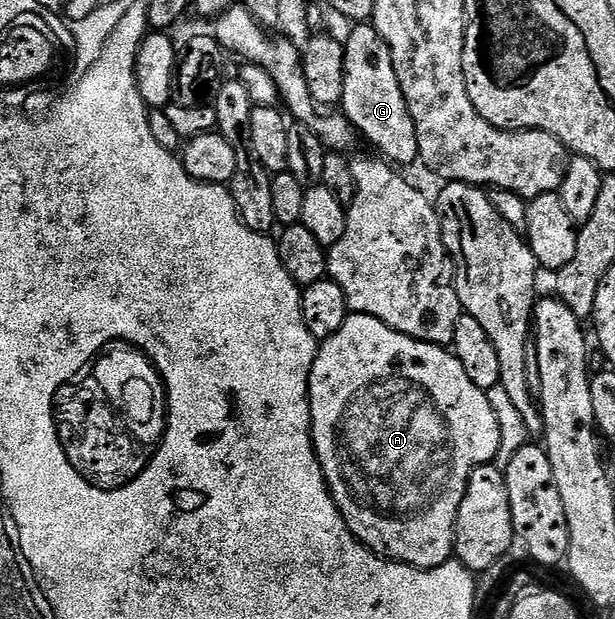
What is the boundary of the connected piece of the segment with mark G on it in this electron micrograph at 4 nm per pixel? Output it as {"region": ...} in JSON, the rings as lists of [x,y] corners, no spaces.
{"region":[[[356,24],[351,29],[344,42],[342,113],[363,137],[365,134],[372,141],[377,155],[397,167],[408,166],[412,161],[415,163],[420,156],[418,132],[414,128],[414,116],[410,116],[406,96],[402,96],[402,84],[398,84],[398,72],[394,72],[390,48],[371,24]]]}

